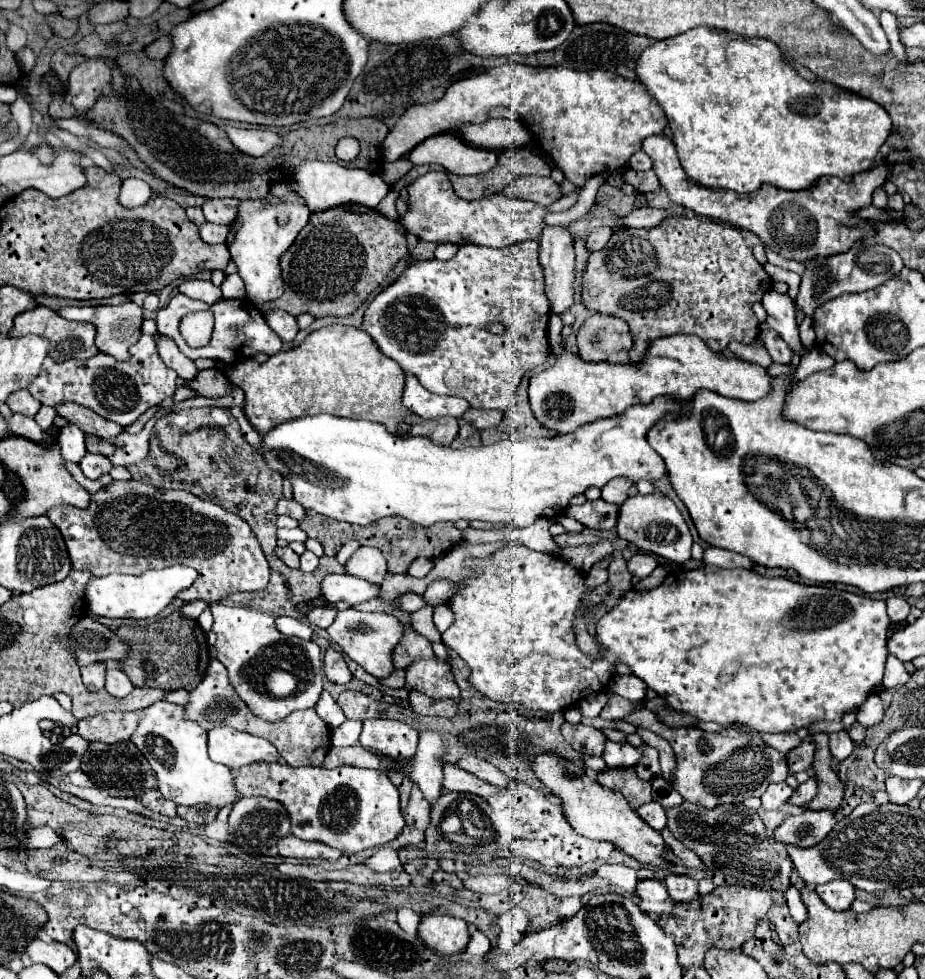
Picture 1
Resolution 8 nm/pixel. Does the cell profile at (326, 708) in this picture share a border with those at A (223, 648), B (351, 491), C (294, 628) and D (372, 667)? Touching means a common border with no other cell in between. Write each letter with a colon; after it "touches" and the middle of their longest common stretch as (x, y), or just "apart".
A: touches (319, 698)
B: apart
C: apart
D: apart

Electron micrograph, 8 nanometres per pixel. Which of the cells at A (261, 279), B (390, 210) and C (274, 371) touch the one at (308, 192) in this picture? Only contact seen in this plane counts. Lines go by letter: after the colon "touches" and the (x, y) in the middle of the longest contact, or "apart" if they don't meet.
A: touches (308, 207)
B: touches (383, 198)
C: apart

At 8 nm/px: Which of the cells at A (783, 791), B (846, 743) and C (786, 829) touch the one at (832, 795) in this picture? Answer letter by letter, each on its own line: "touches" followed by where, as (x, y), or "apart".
A: apart
B: touches (829, 746)
C: touches (821, 808)

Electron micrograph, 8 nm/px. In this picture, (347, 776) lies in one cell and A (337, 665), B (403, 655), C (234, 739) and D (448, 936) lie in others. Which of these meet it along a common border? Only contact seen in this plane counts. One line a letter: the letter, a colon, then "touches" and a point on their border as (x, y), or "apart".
A: apart
B: apart
C: touches (254, 762)
D: apart

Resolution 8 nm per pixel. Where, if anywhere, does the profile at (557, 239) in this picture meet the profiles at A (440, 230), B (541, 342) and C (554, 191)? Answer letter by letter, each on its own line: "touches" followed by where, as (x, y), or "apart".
A: touches (542, 231)
B: touches (544, 277)
C: apart

